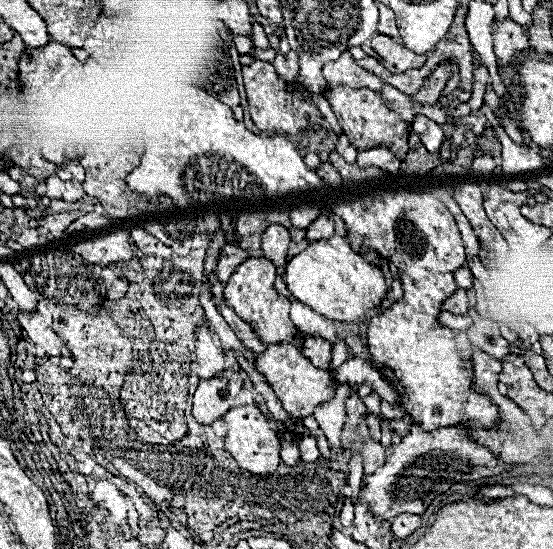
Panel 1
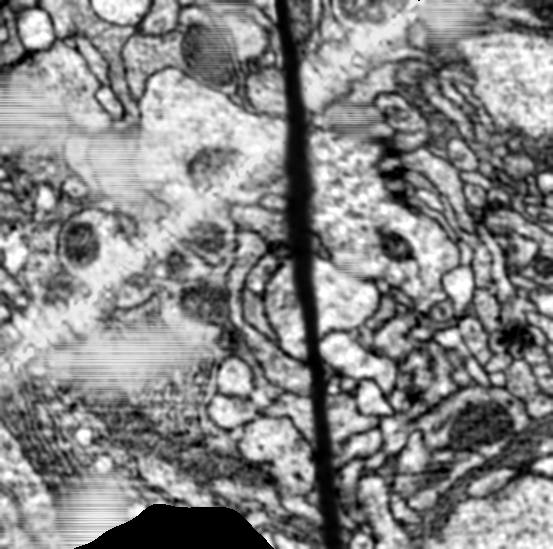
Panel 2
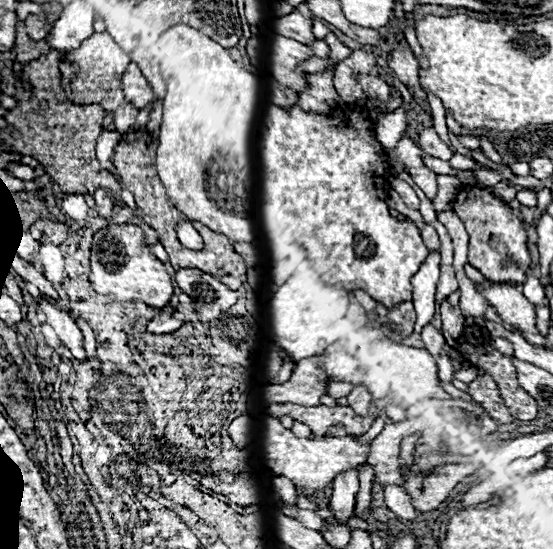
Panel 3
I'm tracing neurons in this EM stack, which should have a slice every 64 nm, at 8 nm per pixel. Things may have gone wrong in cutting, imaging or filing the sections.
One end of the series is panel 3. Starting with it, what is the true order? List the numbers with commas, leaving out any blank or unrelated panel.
3, 2, 1

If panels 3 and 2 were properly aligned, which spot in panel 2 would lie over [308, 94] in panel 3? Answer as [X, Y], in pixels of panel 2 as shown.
[320, 110]

